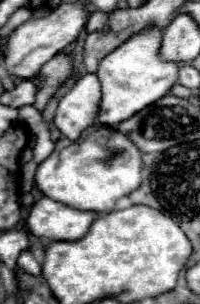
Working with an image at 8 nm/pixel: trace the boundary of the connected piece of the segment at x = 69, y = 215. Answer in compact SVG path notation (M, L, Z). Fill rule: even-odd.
M42 197L32 205L26 223L30 233L44 241L78 241L88 233L94 219L94 211L80 211L50 197Z

